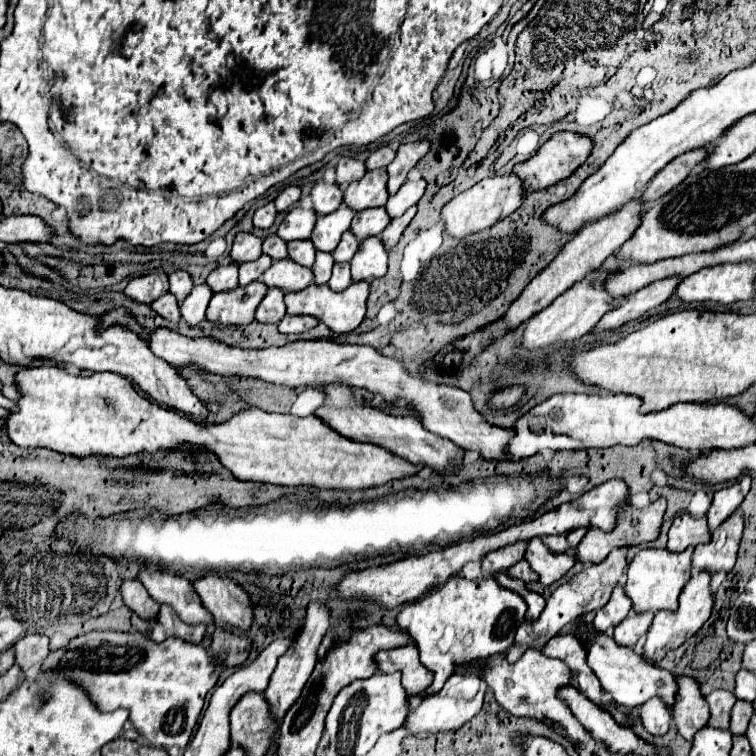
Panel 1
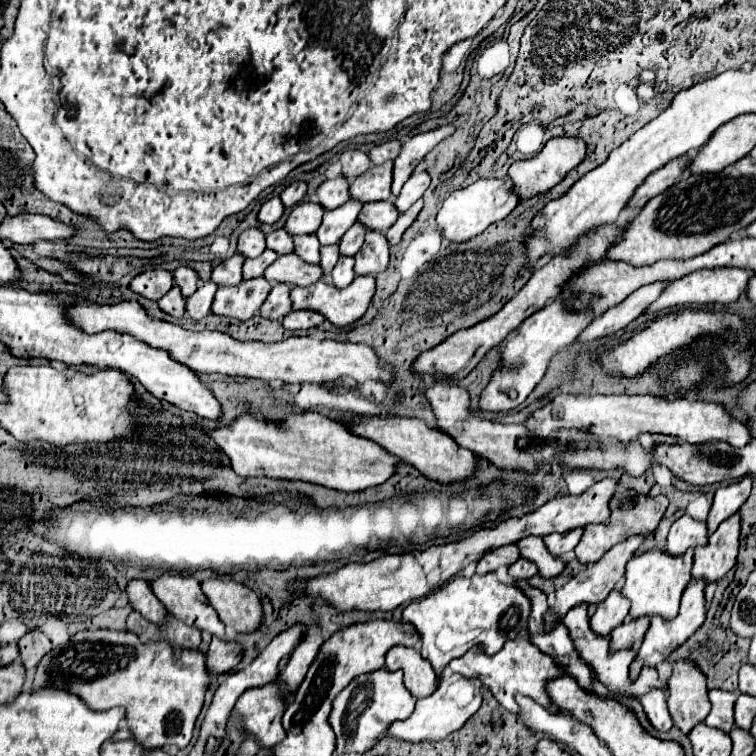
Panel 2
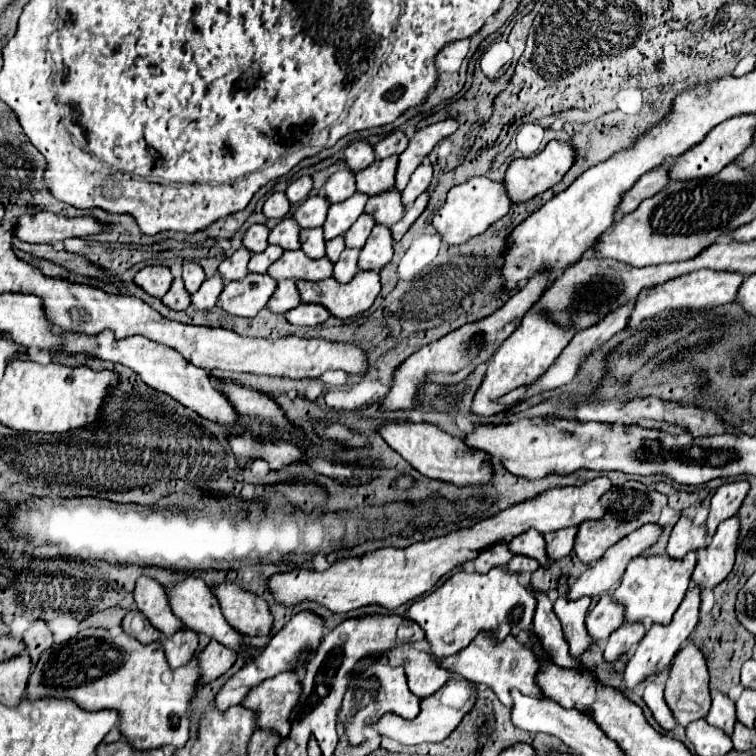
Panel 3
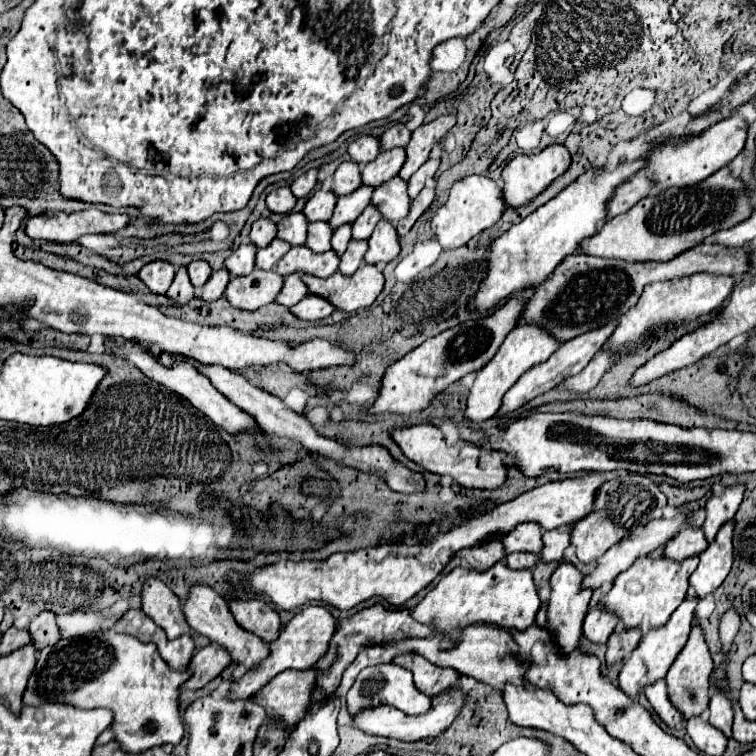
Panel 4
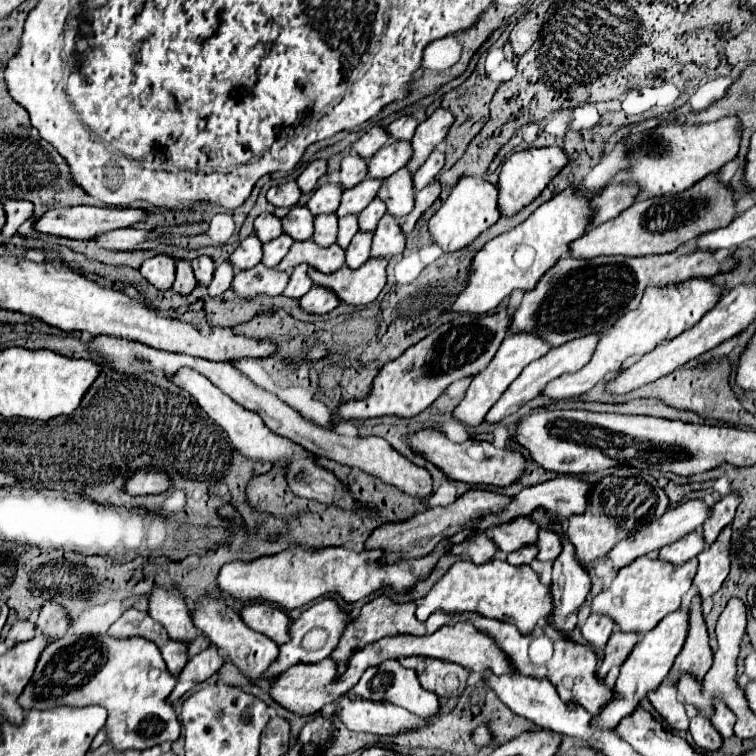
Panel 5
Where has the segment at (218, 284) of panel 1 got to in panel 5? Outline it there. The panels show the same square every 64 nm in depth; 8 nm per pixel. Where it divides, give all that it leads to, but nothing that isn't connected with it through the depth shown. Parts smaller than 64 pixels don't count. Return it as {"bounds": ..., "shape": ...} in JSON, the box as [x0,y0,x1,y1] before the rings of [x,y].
{"bounds":[230,234,262,270],"shape":[[[250,234],[246,240],[240,242],[240,246],[232,252],[230,262],[236,270],[252,268],[262,260],[262,242],[256,234]]]}

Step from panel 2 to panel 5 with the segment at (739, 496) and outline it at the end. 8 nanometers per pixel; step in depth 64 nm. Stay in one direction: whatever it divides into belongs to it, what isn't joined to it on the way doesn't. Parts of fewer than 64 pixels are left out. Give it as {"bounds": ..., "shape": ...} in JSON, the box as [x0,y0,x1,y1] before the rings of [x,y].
{"bounds":[704,494,738,544],"shape":[[[728,494],[724,496],[720,502],[716,502],[712,506],[712,520],[708,520],[708,524],[704,524],[704,540],[706,544],[714,544],[714,540],[718,538],[718,534],[732,522],[736,506],[738,506],[738,496],[736,494]]]}

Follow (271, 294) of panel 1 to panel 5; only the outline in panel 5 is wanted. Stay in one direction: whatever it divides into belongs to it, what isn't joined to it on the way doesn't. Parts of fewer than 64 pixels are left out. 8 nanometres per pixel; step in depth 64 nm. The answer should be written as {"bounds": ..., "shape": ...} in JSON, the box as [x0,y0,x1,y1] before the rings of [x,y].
{"bounds":[282,264,312,298],"shape":[[[298,264],[294,270],[292,270],[292,276],[290,276],[290,282],[286,286],[286,290],[282,292],[284,296],[292,296],[292,298],[302,298],[312,286],[312,280],[308,276],[308,264]]]}

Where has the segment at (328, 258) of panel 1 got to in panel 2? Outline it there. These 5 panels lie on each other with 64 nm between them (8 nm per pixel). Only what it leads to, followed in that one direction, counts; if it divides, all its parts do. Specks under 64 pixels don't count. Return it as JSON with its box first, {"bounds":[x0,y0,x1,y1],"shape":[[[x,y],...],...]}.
{"bounds":[320,244,340,278],"shape":[[[330,244],[330,246],[324,246],[324,248],[320,250],[320,254],[322,254],[320,264],[324,264],[324,278],[328,278],[328,274],[332,272],[334,264],[336,264],[338,258],[340,258],[340,248],[338,248],[338,244]]]}

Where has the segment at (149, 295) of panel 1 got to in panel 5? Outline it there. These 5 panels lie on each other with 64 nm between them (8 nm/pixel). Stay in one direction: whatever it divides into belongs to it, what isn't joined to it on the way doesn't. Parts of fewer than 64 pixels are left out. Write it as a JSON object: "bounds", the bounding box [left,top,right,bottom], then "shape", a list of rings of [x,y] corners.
{"bounds":[140,254,176,290],"shape":[[[158,254],[158,256],[144,260],[144,264],[140,266],[140,272],[158,290],[168,290],[174,284],[174,264],[176,264],[176,260],[172,256]]]}

